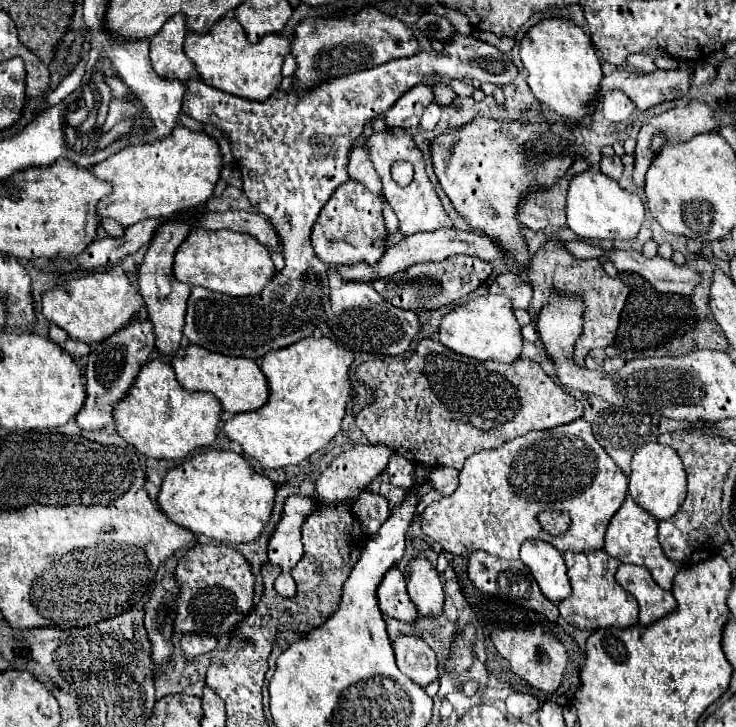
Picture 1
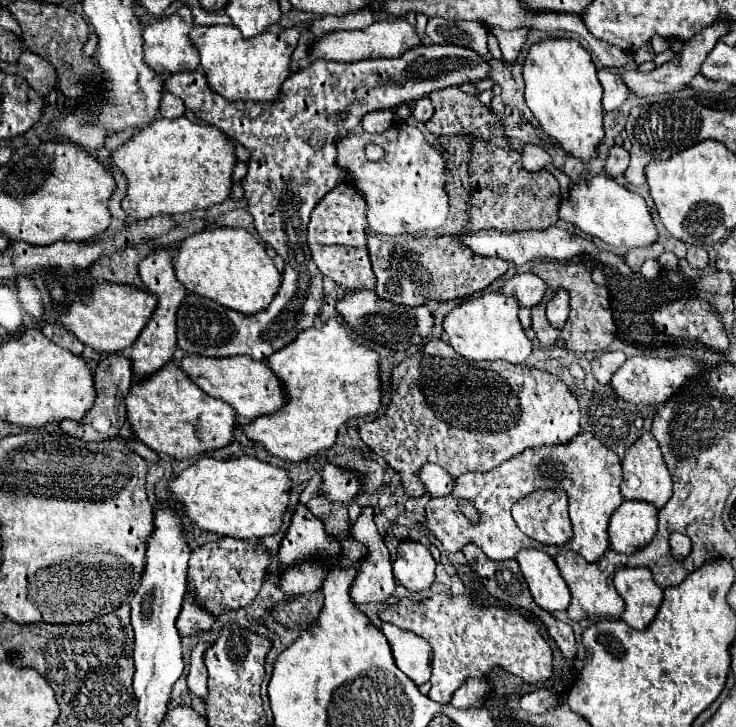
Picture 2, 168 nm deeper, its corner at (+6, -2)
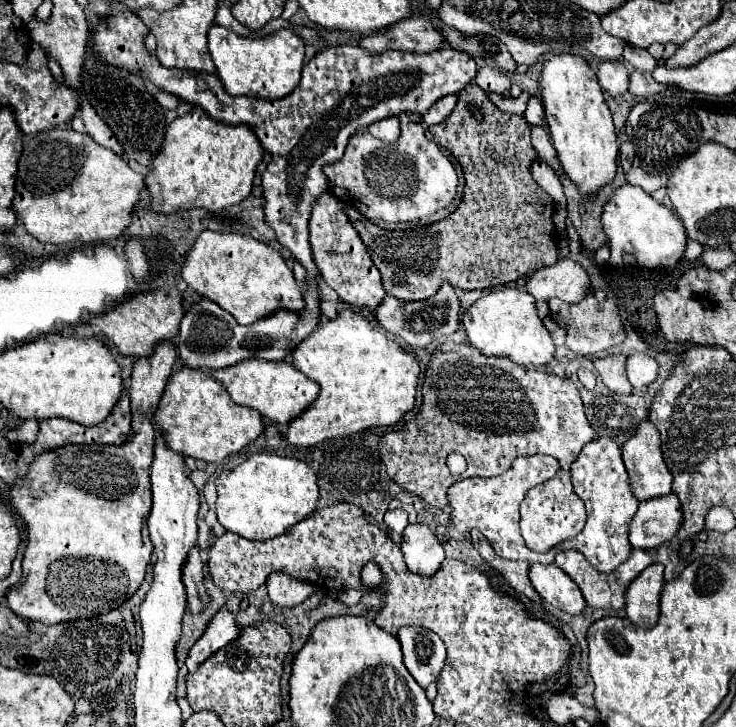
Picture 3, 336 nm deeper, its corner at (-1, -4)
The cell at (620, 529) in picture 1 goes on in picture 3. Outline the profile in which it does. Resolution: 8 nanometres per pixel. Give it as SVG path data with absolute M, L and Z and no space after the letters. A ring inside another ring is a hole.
M675 494L645 500L629 524L629 542L633 548L655 548L667 542L679 526L681 504L677 504Z

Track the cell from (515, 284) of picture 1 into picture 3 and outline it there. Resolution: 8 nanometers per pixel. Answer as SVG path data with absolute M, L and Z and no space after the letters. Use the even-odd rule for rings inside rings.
M563 258L553 266L535 270L525 288L535 300L559 298L563 302L579 302L589 288L589 276L581 264Z

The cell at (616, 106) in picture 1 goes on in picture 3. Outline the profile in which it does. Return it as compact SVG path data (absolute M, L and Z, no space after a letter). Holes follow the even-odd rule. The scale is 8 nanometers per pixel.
M611 60L601 62L597 70L597 78L603 92L611 98L623 96L629 88L629 72L621 62L611 62Z

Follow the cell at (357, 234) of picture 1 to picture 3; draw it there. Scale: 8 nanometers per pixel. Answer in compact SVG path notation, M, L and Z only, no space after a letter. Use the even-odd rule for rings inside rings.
M323 192L313 208L309 226L311 250L321 278L339 294L343 302L375 310L377 302L381 302L385 296L381 274L369 258L359 232L355 232L353 224L349 222L349 216L345 214L345 204L337 196L333 196L333 192Z

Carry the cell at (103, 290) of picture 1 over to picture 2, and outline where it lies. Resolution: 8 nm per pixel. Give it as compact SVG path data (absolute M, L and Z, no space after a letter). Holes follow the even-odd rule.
M106 282L106 284L92 288L92 292L88 296L84 296L78 302L72 302L68 308L62 306L60 322L76 338L80 338L86 346L90 346L98 352L112 354L112 352L130 348L136 342L138 334L142 332L142 328L148 324L152 312L156 310L156 304L158 304L156 296L146 290Z

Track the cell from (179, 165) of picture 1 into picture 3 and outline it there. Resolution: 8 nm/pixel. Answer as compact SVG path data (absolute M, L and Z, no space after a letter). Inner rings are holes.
M193 108L167 126L161 148L147 166L145 186L149 190L149 206L161 214L193 208L219 214L251 194L255 166L261 156L263 148L249 126L221 124L209 120L201 108Z

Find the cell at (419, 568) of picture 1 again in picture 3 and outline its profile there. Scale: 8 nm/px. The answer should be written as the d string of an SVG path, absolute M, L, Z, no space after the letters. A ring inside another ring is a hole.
M409 524L403 530L401 550L409 572L419 576L433 576L433 572L437 572L445 560L443 546L423 524Z

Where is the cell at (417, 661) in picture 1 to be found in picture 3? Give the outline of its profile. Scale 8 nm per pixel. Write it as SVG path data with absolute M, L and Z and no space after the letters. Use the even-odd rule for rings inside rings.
M403 626L397 632L397 640L403 648L403 658L409 674L421 688L427 688L437 680L445 662L445 644L431 630L419 626Z

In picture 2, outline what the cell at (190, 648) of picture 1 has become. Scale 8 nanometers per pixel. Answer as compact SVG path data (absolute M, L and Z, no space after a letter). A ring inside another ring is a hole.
M188 588L182 612L176 620L176 628L178 628L180 636L192 636L196 630L202 632L202 630L212 628L212 624L214 624L214 616L196 604L194 588Z

